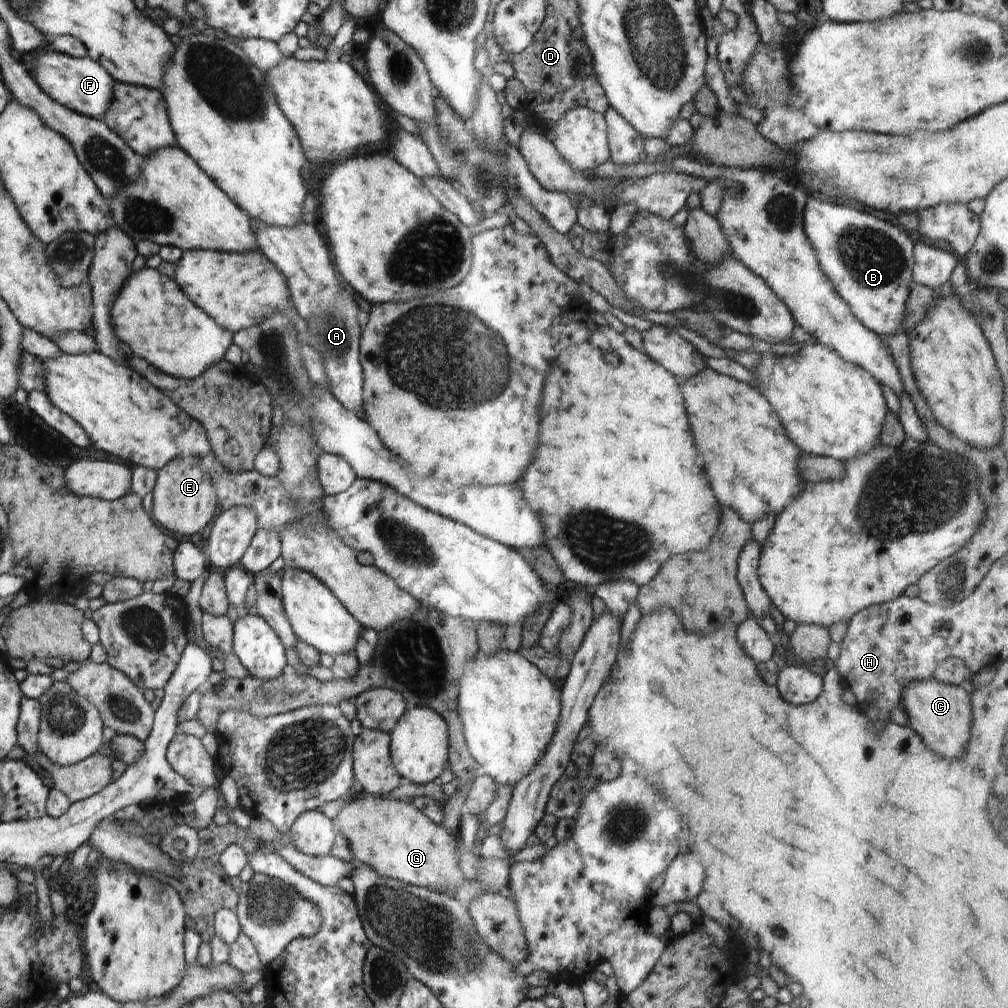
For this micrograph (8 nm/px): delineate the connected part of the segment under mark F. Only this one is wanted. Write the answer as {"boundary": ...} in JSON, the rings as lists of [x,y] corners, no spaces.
{"boundary":[[[54,50],[33,51],[33,63],[29,74],[37,85],[58,104],[80,114],[101,119],[107,114],[114,99],[114,80],[110,73],[90,57],[76,58]]]}

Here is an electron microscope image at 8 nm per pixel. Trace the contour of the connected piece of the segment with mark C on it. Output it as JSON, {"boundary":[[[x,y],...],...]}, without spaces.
{"boundary":[[[932,676],[910,681],[903,688],[900,705],[908,715],[909,725],[920,735],[930,750],[950,760],[959,759],[959,756],[967,750],[972,722],[967,686],[944,684]]]}

